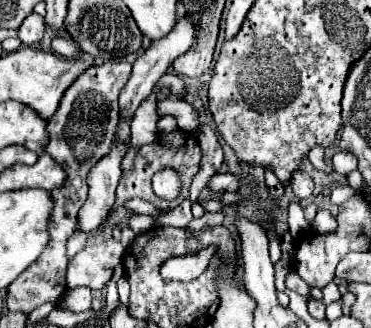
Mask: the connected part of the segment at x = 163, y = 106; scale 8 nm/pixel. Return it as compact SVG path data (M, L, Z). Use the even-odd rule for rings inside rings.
M162 98L156 102L156 112L158 116L174 116L178 120L178 128L182 128L184 132L192 132L194 128L200 126L198 120L198 112L192 108L192 104L188 104L186 100L172 100L172 98Z

